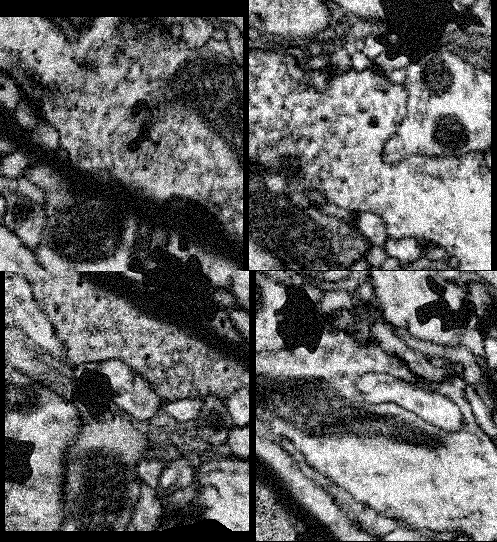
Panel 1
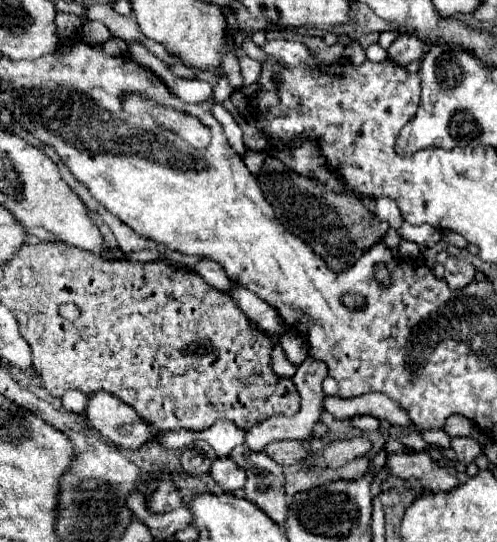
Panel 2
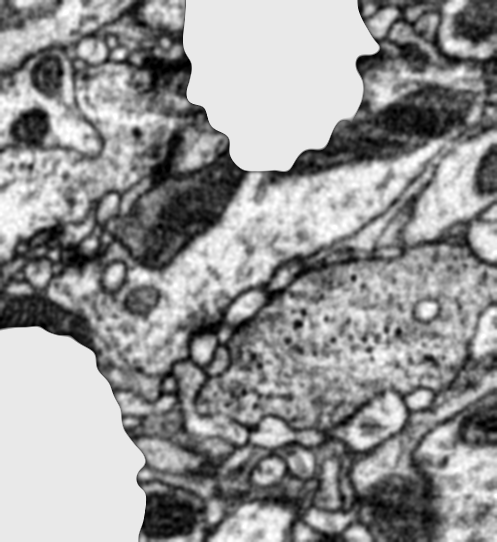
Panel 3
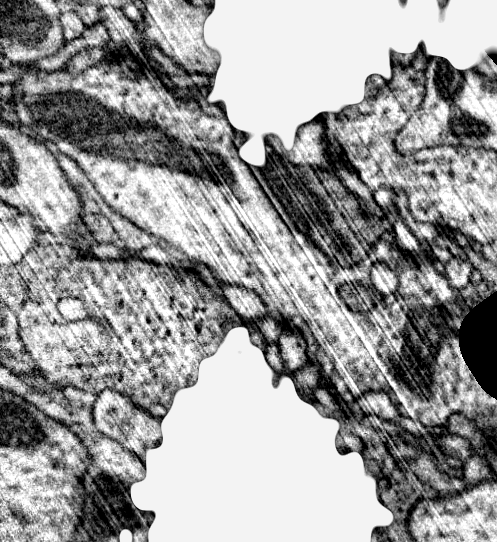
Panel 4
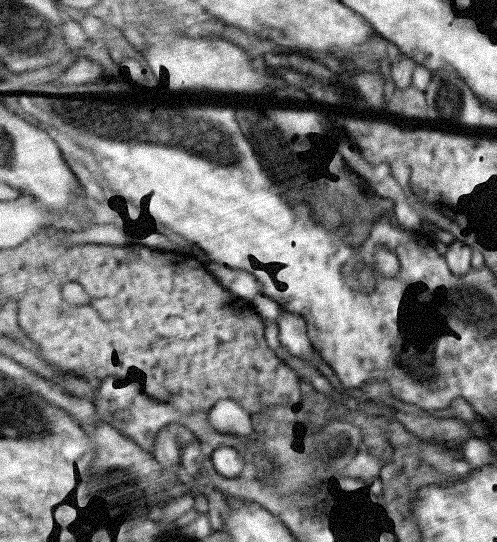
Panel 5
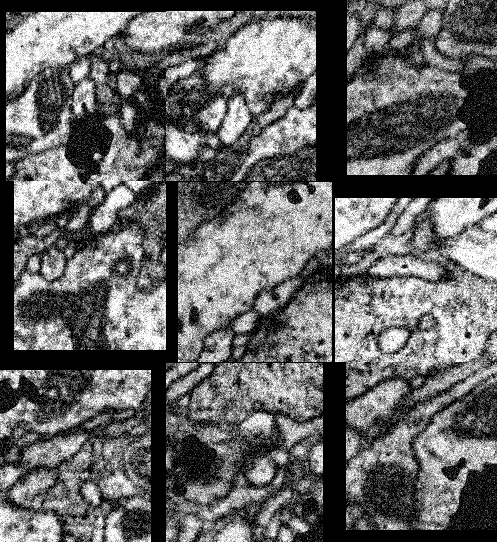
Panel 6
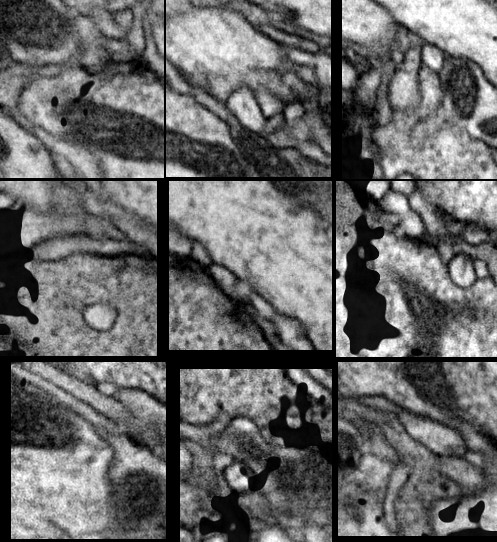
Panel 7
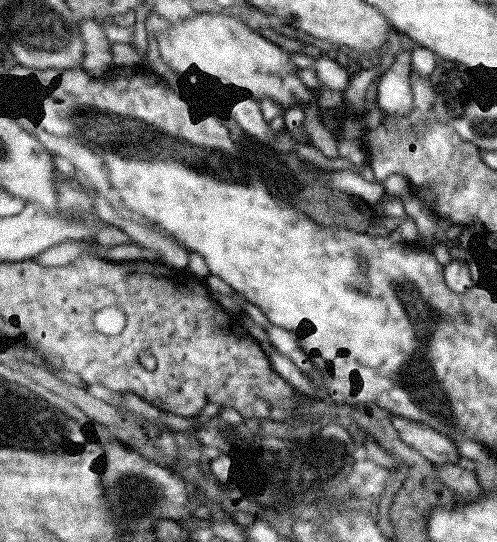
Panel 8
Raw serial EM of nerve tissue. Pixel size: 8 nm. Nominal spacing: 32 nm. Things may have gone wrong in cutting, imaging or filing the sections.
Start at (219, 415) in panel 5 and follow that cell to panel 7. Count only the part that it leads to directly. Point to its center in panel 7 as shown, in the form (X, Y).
(242, 425)

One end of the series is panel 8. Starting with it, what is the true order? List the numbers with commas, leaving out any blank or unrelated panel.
8, 7, 6, 5, 4, 3, 2, 1

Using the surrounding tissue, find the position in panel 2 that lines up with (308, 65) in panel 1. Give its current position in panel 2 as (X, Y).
(323, 53)

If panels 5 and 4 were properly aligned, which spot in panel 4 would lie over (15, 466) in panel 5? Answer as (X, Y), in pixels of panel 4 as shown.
(15, 473)

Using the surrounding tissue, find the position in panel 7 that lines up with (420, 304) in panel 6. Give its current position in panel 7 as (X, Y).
(70, 283)

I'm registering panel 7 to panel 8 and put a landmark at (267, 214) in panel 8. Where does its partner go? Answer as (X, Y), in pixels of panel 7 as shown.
(270, 202)

